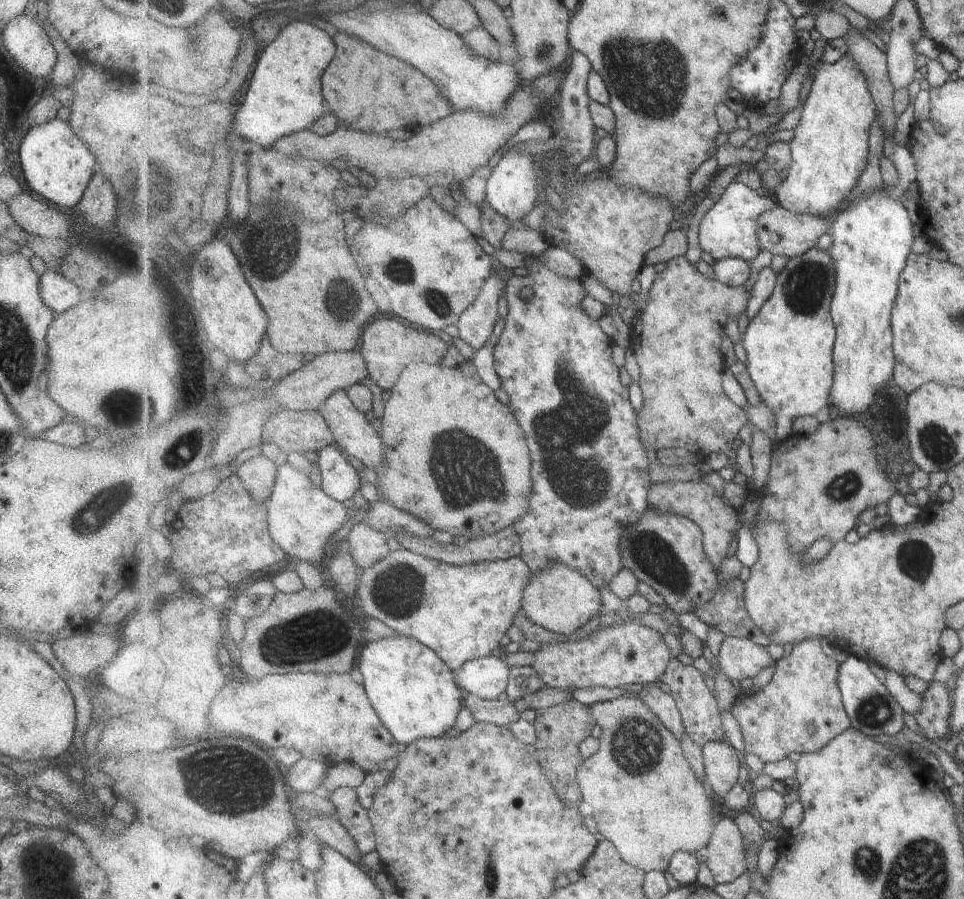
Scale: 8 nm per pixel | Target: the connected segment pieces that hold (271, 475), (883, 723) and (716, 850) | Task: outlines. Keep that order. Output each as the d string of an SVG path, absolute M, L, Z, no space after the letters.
M261 454L247 460L239 468L239 476L243 478L245 488L256 501L265 502L271 498L277 480L278 463Z
M848 654L847 660L841 665L838 676L838 685L852 726L867 736L873 736L873 738L877 738L879 734L887 734L887 736L900 734L905 726L903 707L889 692L887 685L879 682L879 678L871 672L867 663L864 658Z
M724 818L715 824L707 849L706 864L716 883L732 883L750 872L742 830L734 819Z

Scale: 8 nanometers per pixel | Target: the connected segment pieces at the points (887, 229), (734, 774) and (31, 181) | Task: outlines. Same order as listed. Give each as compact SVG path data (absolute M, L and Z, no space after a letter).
M885 188L866 199L860 199L844 213L839 212L838 218L832 221L829 234L833 236L833 244L827 252L836 264L836 289L830 311L837 327L837 338L834 346L834 388L831 389L830 400L845 416L871 410L877 392L883 390L889 380L893 380L895 354L891 314L898 300L898 282L912 253L916 231L908 208L897 199L892 199Z
M708 742L703 748L704 763L709 782L714 788L714 799L721 802L739 782L741 753L725 742Z
M57 118L29 128L20 140L18 153L28 187L42 196L43 200L48 200L49 204L65 208L79 202L97 166L96 157L71 130L69 123Z

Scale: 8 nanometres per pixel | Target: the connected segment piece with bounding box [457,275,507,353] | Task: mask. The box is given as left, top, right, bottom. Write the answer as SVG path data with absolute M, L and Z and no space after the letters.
M496 275L487 279L482 293L460 318L460 338L469 344L475 353L482 349L494 335L499 318L499 298L505 294L506 283Z

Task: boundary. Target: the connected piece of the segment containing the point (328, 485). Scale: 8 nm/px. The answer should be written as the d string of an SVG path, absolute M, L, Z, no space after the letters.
M327 447L319 453L318 468L322 489L339 502L353 498L363 482L337 447Z

